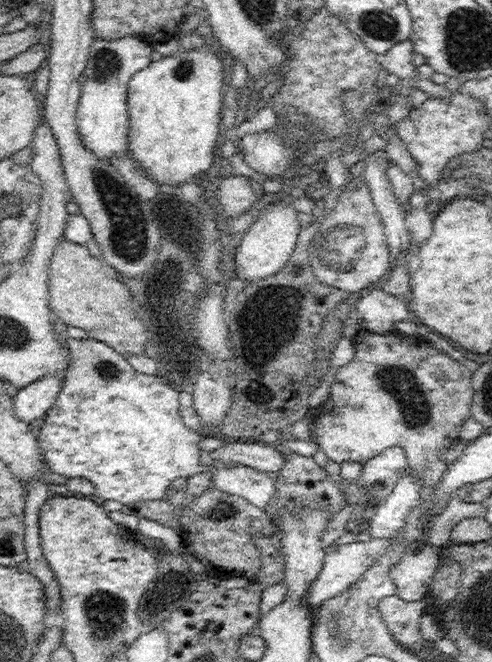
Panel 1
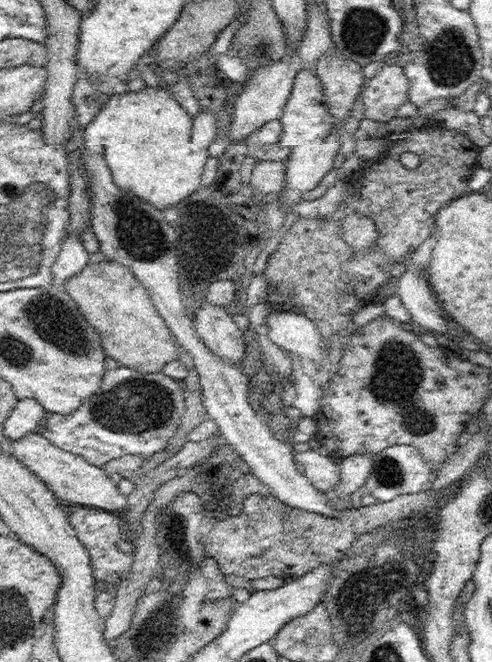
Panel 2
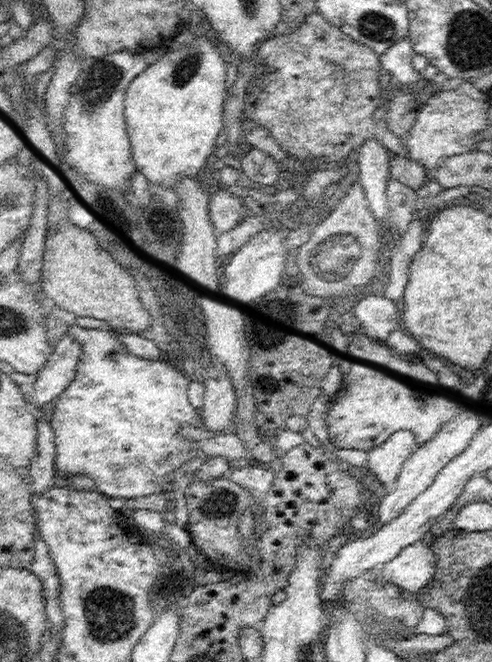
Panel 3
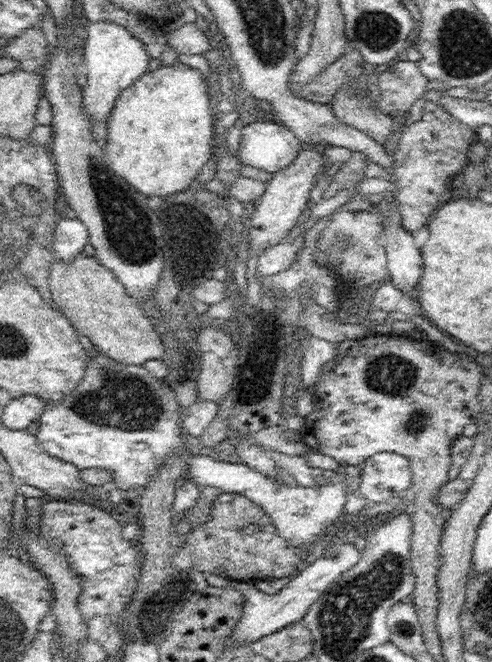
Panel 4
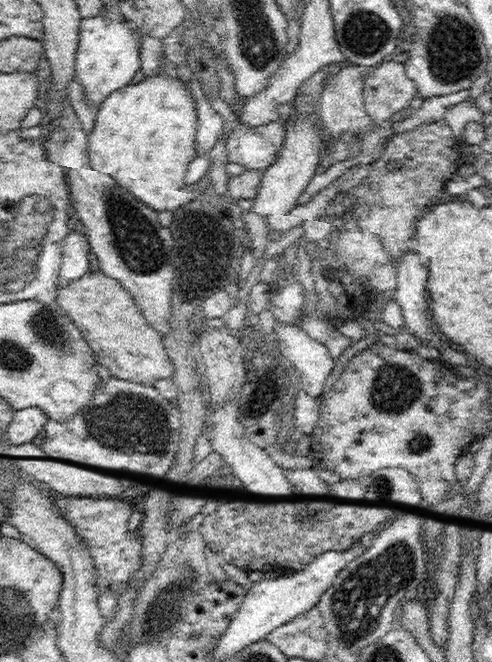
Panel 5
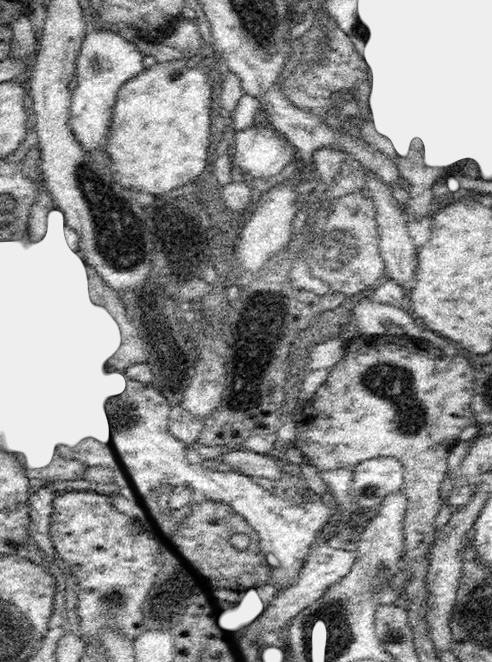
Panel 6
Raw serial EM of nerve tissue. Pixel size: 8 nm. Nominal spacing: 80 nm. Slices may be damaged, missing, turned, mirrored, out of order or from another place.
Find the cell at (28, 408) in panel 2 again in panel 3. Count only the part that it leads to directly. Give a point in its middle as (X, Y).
(53, 378)

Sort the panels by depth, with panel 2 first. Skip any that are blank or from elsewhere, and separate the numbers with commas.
2, 5, 4, 6, 1, 3

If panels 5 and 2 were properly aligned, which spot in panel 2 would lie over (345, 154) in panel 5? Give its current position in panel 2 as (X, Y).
(364, 150)

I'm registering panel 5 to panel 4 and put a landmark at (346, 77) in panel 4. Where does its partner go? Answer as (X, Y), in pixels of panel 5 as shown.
(336, 80)

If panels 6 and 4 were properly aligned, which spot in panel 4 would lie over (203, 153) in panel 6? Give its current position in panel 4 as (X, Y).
(208, 150)

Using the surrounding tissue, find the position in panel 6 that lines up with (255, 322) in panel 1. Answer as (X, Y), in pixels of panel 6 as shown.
(246, 328)

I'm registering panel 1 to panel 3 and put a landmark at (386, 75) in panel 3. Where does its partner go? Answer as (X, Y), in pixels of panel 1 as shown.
(388, 71)

